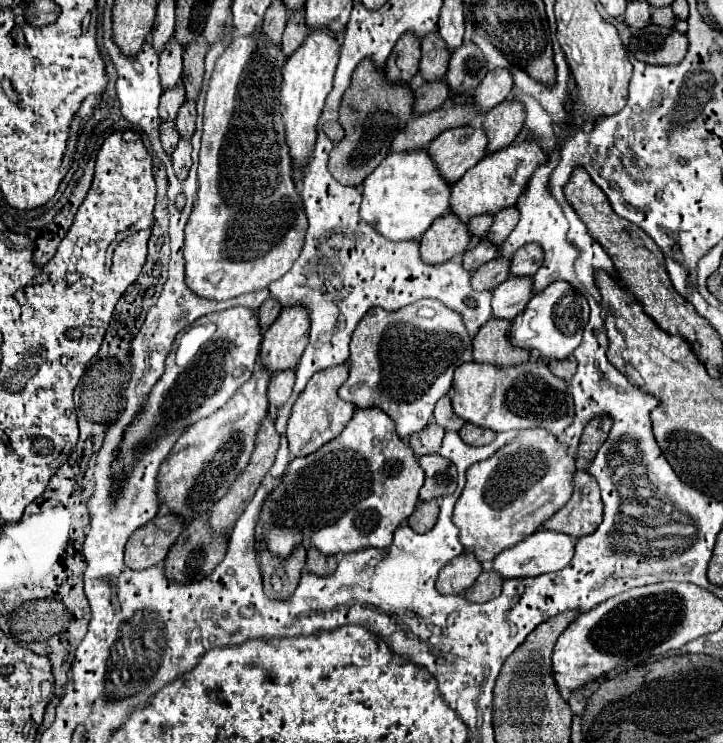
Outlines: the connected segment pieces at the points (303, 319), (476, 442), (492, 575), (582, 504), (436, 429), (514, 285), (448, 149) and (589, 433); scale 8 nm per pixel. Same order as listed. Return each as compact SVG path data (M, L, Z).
M287 307L263 333L259 361L269 371L295 369L309 341L309 319L303 307Z
M469 423L463 425L463 429L459 431L459 435L461 435L461 439L463 439L467 445L473 445L473 447L489 445L489 443L495 439L495 431L483 429L483 427L477 427L477 425L469 425Z
M485 569L473 587L469 587L465 591L465 599L469 603L485 603L485 601L491 601L495 597L499 597L501 593L501 583L503 583L503 577L499 577L493 569Z
M587 471L573 473L573 495L553 517L549 517L543 527L551 531L565 533L569 537L583 537L595 531L603 519L603 503L599 497L599 487L595 477Z
M429 423L423 431L417 431L415 435L411 435L409 445L411 445L415 457L423 457L423 455L435 455L435 453L439 453L443 435L445 435L445 431L443 431L437 423Z
M509 277L493 291L493 317L507 321L515 319L525 309L531 297L531 277Z
M457 127L443 131L427 149L429 157L433 159L439 175L447 179L449 185L457 183L467 169L479 163L485 155L487 135L481 127Z
M607 417L605 419L593 419L583 431L577 455L583 457L587 463L591 463L593 457L597 455L597 449L605 443L609 429L611 429L611 419L607 419Z

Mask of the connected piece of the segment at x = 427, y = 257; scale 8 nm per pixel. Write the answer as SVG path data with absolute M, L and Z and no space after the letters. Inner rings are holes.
M451 213L441 215L435 219L435 223L425 231L421 237L421 259L429 265L441 265L455 255L463 255L465 247L469 245L471 235L459 219L455 219Z

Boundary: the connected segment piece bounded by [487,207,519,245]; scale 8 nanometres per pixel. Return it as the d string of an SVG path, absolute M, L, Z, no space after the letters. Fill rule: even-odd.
M507 207L507 211L499 211L499 215L495 215L487 239L495 245L501 245L507 239L507 235L515 229L517 221L519 221L519 211L515 211L515 207Z

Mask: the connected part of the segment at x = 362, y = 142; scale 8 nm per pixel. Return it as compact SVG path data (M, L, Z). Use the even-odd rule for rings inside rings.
M363 61L353 75L353 83L343 97L341 105L341 125L345 137L335 145L329 155L329 171L343 185L361 185L363 179L385 159L389 153L391 139L407 125L411 119L413 95L407 85L391 85L381 69Z

